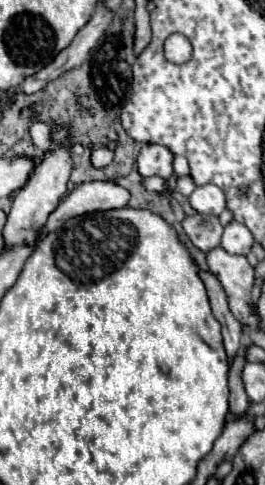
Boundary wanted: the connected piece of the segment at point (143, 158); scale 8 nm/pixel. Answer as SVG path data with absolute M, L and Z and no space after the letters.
M144 145L138 155L138 171L142 177L164 177L172 175L172 153L162 145Z

